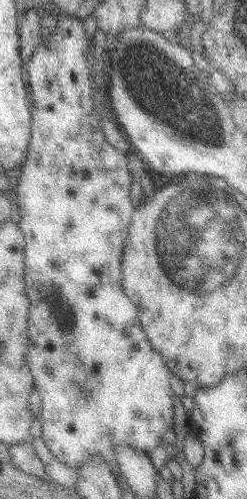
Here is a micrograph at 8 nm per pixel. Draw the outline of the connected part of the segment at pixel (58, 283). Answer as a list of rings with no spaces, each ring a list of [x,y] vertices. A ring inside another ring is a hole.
[[[59,16],[57,29],[54,31],[48,43],[43,39],[38,40],[37,48],[32,54],[31,62],[27,65],[28,80],[33,90],[35,109],[32,113],[32,136],[28,144],[28,154],[22,165],[21,179],[16,187],[17,203],[21,212],[19,227],[24,233],[25,247],[25,284],[30,301],[30,317],[28,326],[29,346],[27,360],[34,386],[40,394],[39,417],[42,423],[43,443],[51,454],[59,462],[72,468],[77,468],[89,456],[96,452],[105,459],[113,473],[119,474],[120,468],[115,461],[115,445],[129,444],[141,452],[148,453],[161,441],[162,435],[167,429],[171,429],[174,420],[173,398],[171,390],[170,370],[166,366],[165,359],[153,348],[149,337],[145,334],[140,321],[139,309],[124,294],[121,281],[121,254],[123,252],[125,238],[132,220],[136,205],[131,200],[132,177],[128,170],[126,157],[119,149],[111,147],[101,133],[99,119],[93,113],[93,95],[91,95],[91,77],[89,77],[89,63],[85,57],[87,50],[87,38],[89,35],[83,29],[80,19]]]

